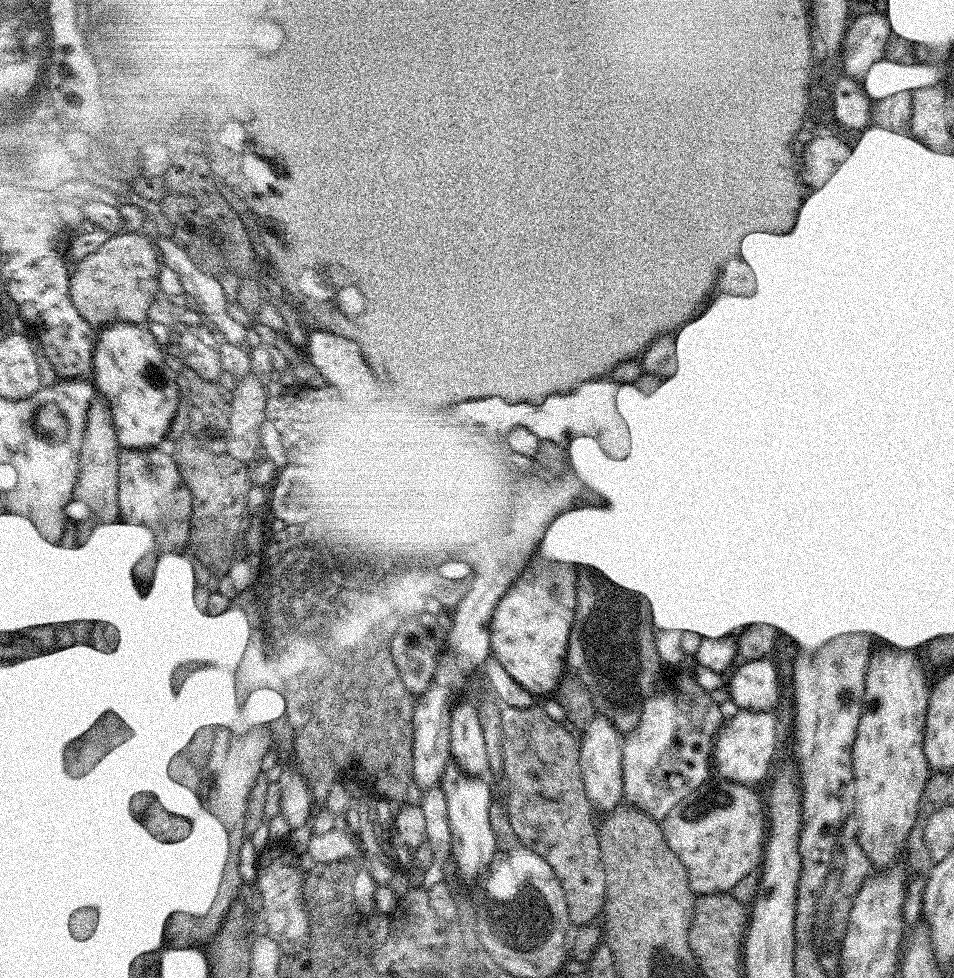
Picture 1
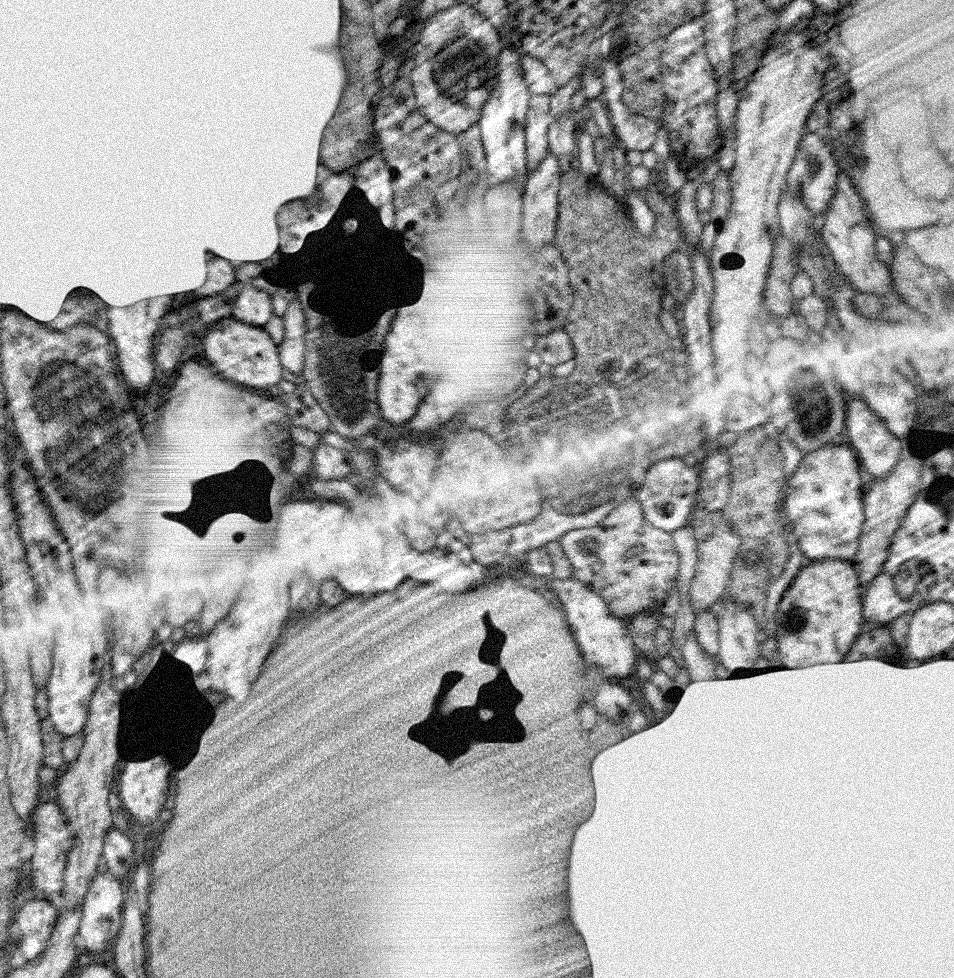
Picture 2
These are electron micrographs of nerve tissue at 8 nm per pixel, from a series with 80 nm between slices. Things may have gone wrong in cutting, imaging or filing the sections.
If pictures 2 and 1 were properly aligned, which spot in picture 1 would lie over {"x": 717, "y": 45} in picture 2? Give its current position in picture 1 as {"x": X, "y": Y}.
{"x": 261, "y": 950}

